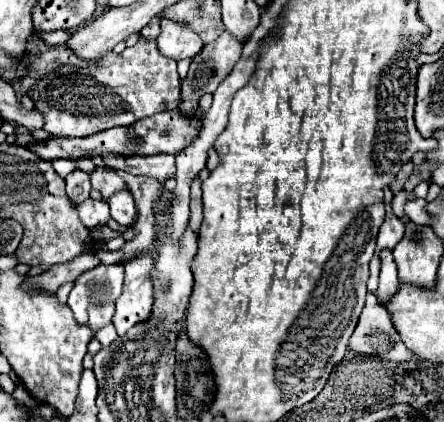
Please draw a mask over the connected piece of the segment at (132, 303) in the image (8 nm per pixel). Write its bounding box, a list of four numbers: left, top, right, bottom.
[114,248,154,336]

